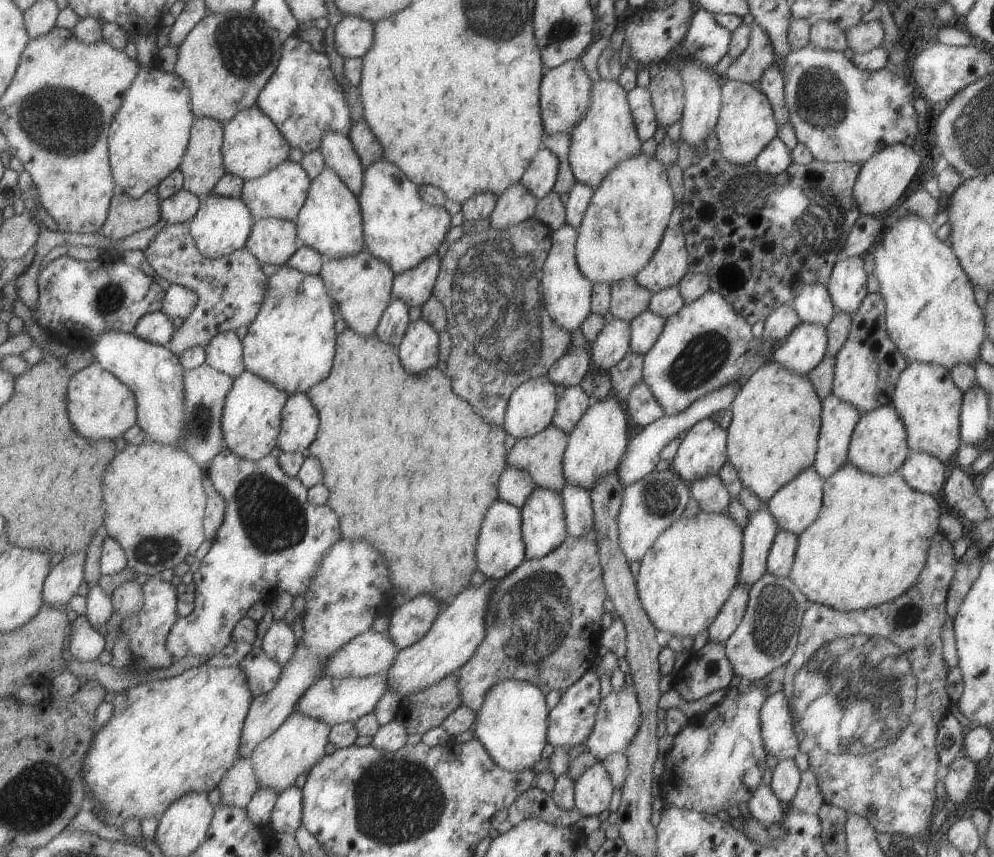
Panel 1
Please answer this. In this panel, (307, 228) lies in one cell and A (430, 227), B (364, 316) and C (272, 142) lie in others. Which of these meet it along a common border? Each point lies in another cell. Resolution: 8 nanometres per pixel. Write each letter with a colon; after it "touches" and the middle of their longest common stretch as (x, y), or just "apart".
A: touches (361, 222)
B: touches (344, 256)
C: apart

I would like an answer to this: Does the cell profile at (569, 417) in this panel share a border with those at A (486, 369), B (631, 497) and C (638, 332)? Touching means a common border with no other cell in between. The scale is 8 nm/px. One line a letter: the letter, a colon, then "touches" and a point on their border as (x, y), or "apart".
A: apart
B: apart
C: apart

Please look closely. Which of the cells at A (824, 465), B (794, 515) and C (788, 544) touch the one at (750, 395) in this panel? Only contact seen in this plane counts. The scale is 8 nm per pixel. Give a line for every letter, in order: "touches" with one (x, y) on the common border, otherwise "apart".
A: touches (817, 431)
B: touches (788, 481)
C: apart

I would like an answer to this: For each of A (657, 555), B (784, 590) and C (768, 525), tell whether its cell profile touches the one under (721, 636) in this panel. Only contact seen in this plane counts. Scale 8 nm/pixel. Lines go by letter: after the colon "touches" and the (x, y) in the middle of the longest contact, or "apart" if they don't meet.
A: touches (721, 605)
B: touches (740, 619)
C: touches (743, 585)

